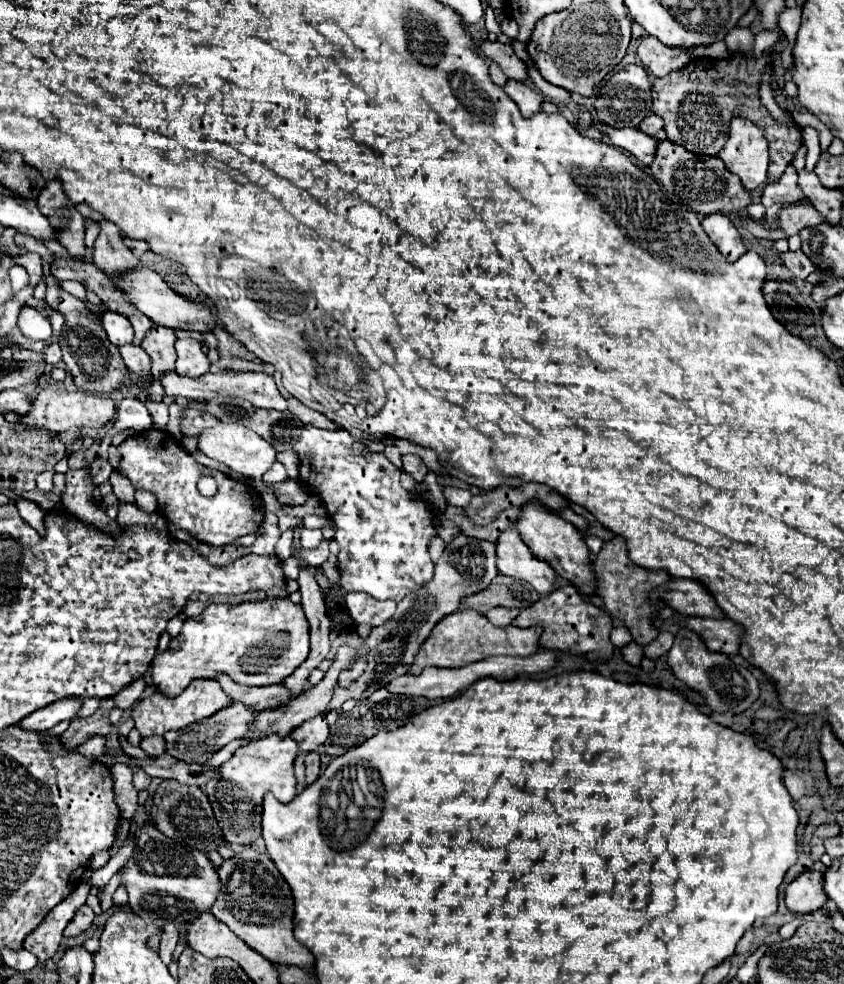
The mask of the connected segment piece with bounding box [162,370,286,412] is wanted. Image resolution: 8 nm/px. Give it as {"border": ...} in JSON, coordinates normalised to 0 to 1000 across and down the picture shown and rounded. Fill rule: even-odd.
{"border":[[[263,376],[258,380],[242,380],[237,384],[218,384],[211,382],[206,378],[199,378],[192,382],[192,392],[197,396],[199,402],[218,402],[225,407],[235,407],[242,409],[244,404],[289,404],[294,409],[299,409],[301,413],[308,415],[327,415],[327,417],[339,417],[339,404],[329,398],[325,384],[320,380],[313,378],[275,378],[275,376]]]}

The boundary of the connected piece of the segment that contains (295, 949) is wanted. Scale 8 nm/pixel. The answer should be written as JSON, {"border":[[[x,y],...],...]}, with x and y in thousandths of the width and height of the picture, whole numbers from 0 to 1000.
{"border":[[[301,864],[282,866],[277,872],[265,874],[258,882],[265,904],[251,921],[251,929],[261,933],[280,951],[284,951],[299,965],[329,982],[370,984],[372,972],[365,963],[348,953],[348,913],[341,896],[334,892],[318,868]]]}

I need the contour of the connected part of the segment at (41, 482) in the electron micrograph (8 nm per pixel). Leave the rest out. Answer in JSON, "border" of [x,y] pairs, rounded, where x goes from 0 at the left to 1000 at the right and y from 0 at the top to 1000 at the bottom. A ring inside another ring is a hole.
{"border":[[[55,478],[55,480],[50,480],[47,484],[45,484],[45,498],[50,498],[52,502],[59,502],[62,498],[64,498],[64,478]]]}

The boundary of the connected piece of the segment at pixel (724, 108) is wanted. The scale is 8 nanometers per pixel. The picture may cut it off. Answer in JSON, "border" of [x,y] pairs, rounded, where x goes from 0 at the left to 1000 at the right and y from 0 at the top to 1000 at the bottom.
{"border":[[[867,53],[863,59],[822,59],[808,71],[794,73],[775,81],[773,87],[773,114],[787,120],[787,134],[794,142],[806,144],[813,152],[822,157],[848,159],[860,146],[863,124],[870,118],[893,124],[910,142],[912,152],[912,179],[929,177],[931,169],[938,165],[943,152],[950,146],[950,132],[941,124],[922,126],[915,122],[910,112],[900,106],[898,85],[900,75],[910,65],[910,57],[891,59],[884,55]]]}

